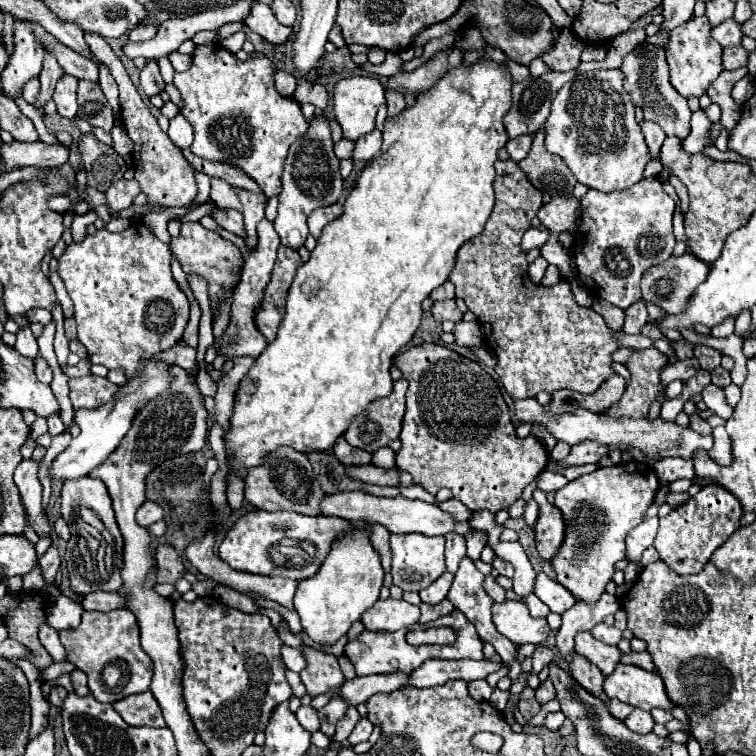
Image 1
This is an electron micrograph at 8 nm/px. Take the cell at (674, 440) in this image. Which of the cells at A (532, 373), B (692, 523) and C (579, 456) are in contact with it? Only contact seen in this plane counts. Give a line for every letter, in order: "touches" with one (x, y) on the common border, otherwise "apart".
A: touches (524, 398)
B: apart
C: touches (590, 440)

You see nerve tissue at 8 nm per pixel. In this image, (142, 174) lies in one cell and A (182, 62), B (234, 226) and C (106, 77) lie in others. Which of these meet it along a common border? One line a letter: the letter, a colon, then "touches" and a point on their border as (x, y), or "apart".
A: apart
B: apart
C: touches (117, 87)

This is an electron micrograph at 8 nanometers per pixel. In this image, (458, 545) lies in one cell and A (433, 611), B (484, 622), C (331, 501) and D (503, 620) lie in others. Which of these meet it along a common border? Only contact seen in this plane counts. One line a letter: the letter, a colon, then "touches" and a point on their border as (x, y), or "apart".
A: apart
B: touches (459, 563)
C: touches (455, 532)
D: apart

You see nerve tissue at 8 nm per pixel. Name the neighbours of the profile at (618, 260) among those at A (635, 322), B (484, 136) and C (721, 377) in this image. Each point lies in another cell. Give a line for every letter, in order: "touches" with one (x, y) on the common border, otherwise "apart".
A: touches (633, 303)
B: apart
C: apart

